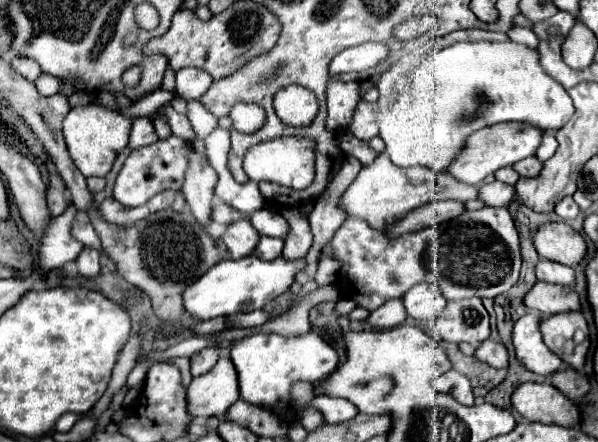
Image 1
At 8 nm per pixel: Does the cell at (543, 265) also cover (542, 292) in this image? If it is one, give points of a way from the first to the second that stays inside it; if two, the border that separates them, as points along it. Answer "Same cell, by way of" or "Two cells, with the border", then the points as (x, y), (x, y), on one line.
Two cells, with the border (537, 281), (546, 281), (550, 284), (573, 286)

